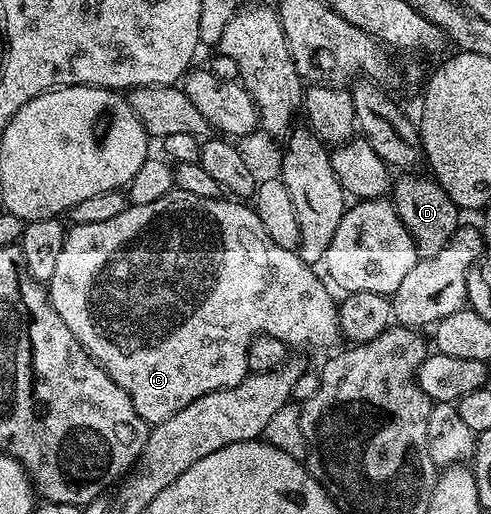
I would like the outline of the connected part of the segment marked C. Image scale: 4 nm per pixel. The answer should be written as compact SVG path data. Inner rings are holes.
M172 189L167 195L147 205L128 205L110 221L101 221L98 225L72 226L61 245L57 266L53 269L49 298L61 321L69 325L73 337L77 337L77 341L81 341L81 345L99 362L105 373L109 373L109 377L113 377L113 381L117 381L117 385L125 389L125 393L133 401L133 409L137 409L141 418L148 425L154 425L161 421L169 421L173 413L181 413L185 405L193 405L193 401L209 393L236 387L249 373L247 354L254 339L263 336L279 339L291 349L331 347L335 342L340 342L337 299L331 296L332 288L326 282L323 284L315 271L318 270L312 264L306 263L295 251L281 249L281 245L273 245L273 241L269 241L269 233L265 233L265 225L261 225L261 217L257 217L254 206L243 201L232 201L227 197L210 199Z

